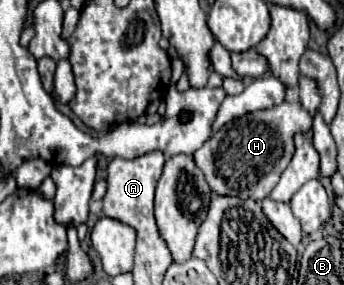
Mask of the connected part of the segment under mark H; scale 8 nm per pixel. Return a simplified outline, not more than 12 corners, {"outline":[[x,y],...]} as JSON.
{"outline":[[300,102],[224,124],[196,166],[218,194],[264,200],[310,132]]}

